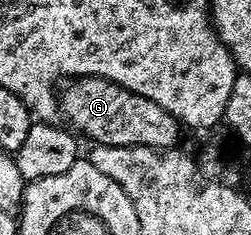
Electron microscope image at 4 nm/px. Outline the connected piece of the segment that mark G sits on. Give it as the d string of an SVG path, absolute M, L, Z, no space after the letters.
M82 77L71 82L68 90L61 92L58 105L64 113L85 133L93 137L92 141L99 145L121 145L122 147L147 147L172 151L180 141L182 126L180 120L170 111L158 107L150 99L132 93L105 77Z

